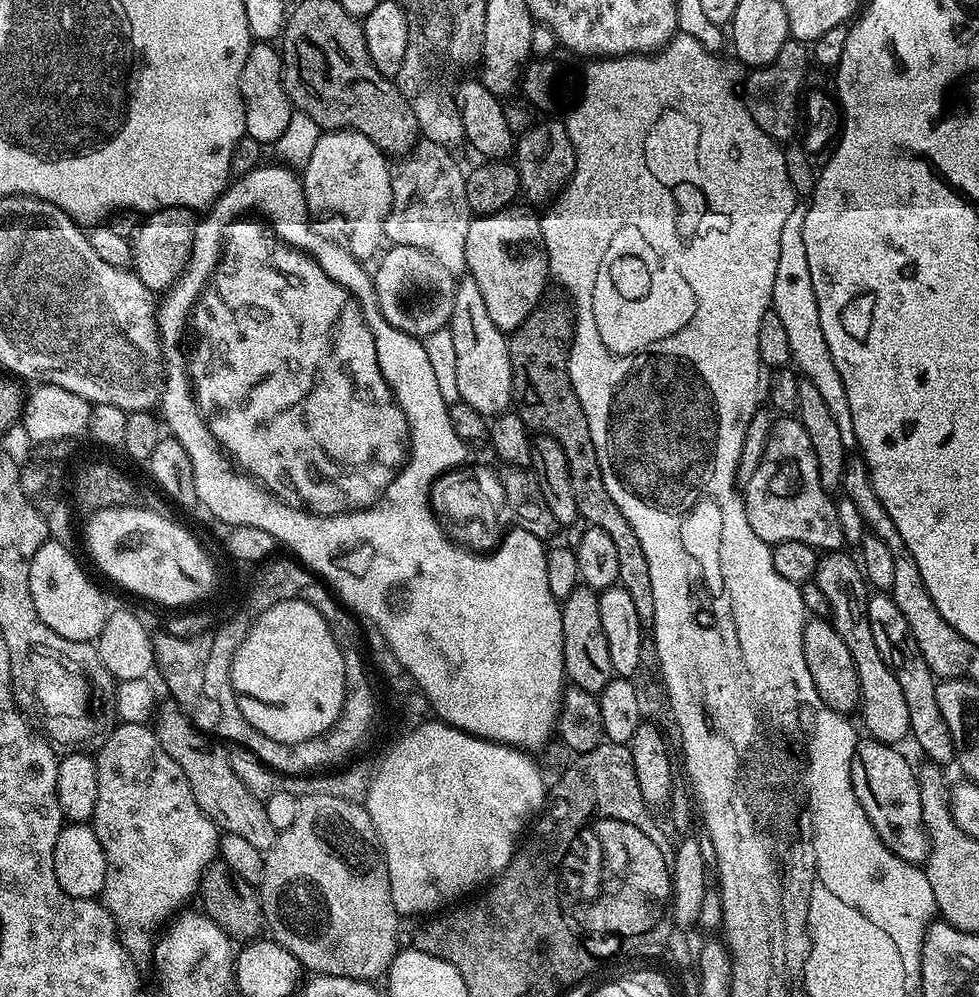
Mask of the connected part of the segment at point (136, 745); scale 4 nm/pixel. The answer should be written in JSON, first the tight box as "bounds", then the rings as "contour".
{"bounds":[90,723,221,954],"contour":[[[117,723],[115,727],[112,733],[109,731],[103,737],[104,745],[101,746],[100,753],[95,753],[94,756],[98,770],[98,802],[94,806],[90,823],[92,829],[98,834],[98,842],[102,842],[102,850],[106,854],[106,882],[102,893],[102,903],[112,915],[112,919],[116,921],[118,936],[123,940],[125,948],[133,954],[139,954],[139,952],[149,951],[150,937],[153,935],[152,927],[159,922],[160,916],[166,915],[174,908],[181,909],[184,906],[182,904],[186,903],[191,896],[193,899],[197,895],[200,878],[206,866],[210,866],[212,861],[217,859],[221,833],[214,821],[198,806],[198,802],[194,802],[194,794],[190,791],[190,782],[186,782],[186,774],[182,774],[182,766],[178,766],[178,762],[174,762],[174,758],[170,758],[170,754],[162,750],[155,731],[148,724]]]}

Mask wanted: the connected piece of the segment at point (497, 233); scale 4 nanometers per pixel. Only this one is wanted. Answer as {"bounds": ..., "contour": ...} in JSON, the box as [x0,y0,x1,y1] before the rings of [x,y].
{"bounds":[466,206,550,334],"contour":[[[509,206],[501,212],[477,215],[466,230],[466,270],[482,289],[486,311],[506,334],[516,331],[526,318],[541,307],[544,287],[550,284],[548,253],[544,251],[544,235],[540,216],[528,208]]]}

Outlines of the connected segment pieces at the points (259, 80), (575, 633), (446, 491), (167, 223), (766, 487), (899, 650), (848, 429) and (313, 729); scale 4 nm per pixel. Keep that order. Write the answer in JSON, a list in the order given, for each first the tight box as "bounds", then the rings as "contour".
[{"bounds":[240,43,294,146],"contour":[[[253,43],[246,54],[246,66],[242,66],[240,75],[240,97],[244,103],[246,114],[246,136],[254,139],[261,146],[275,145],[286,132],[294,111],[292,101],[289,100],[284,89],[284,62],[279,51],[276,52],[271,43]]]},{"bounds":[560,586,614,694],"contour":[[[578,586],[574,594],[560,604],[565,677],[575,687],[593,694],[598,694],[614,678],[610,646],[606,646],[606,633],[602,631],[602,614],[598,614],[599,601],[600,597],[593,589]]]},{"bounds":[428,464,506,550],"contour":[[[470,464],[443,472],[433,482],[428,502],[449,540],[469,550],[492,550],[497,547],[501,535],[500,512],[502,516],[506,508],[502,482],[495,467],[492,469],[484,464]]]},{"bounds":[130,208,197,293],"contour":[[[162,208],[159,212],[151,213],[147,218],[141,219],[138,227],[132,231],[130,268],[152,293],[163,293],[175,283],[182,269],[185,268],[197,221],[193,209]]]},{"bounds":[742,418,845,552],"contour":[[[780,418],[773,423],[762,462],[758,462],[758,470],[754,470],[750,482],[743,485],[742,495],[750,530],[754,530],[754,534],[758,534],[758,538],[762,538],[769,546],[778,542],[806,542],[812,548],[824,552],[838,552],[845,547],[837,501],[822,486],[818,458],[814,454],[810,434],[806,434],[799,419]]]},{"bounds":[868,591,954,765],"contour":[[[873,591],[868,597],[868,621],[870,631],[874,634],[874,643],[878,645],[878,654],[882,654],[894,678],[898,678],[898,686],[902,686],[902,694],[906,697],[906,710],[910,714],[911,739],[916,739],[917,746],[928,755],[925,757],[931,763],[951,765],[954,760],[954,742],[950,738],[950,726],[946,726],[942,710],[938,710],[938,680],[932,675],[930,666],[926,666],[914,642],[914,634],[908,632],[908,623],[902,610],[898,610],[898,602],[894,602],[894,598],[887,591]]]},{"bounds":[772,242,857,450],"contour":[[[799,242],[781,243],[778,250],[778,270],[774,273],[774,290],[772,291],[772,307],[774,314],[778,314],[782,326],[786,329],[790,341],[791,363],[795,365],[801,373],[809,380],[813,380],[822,390],[822,398],[826,402],[826,407],[830,409],[830,414],[834,418],[834,423],[842,433],[842,446],[846,450],[857,447],[856,435],[854,434],[854,418],[850,418],[850,398],[846,398],[846,386],[842,386],[842,374],[838,374],[838,366],[834,366],[834,358],[830,358],[830,346],[826,346],[826,334],[822,334],[822,318],[818,310],[818,302],[814,298],[814,282],[810,278],[810,262],[806,262],[806,246]]]},{"bounds":[232,598,344,744],"contour":[[[304,598],[280,601],[253,620],[245,641],[234,654],[232,684],[238,709],[255,730],[261,731],[274,742],[296,744],[323,736],[331,730],[344,708],[344,666],[344,654],[338,642],[334,642],[328,620],[314,610],[311,602]]]}]

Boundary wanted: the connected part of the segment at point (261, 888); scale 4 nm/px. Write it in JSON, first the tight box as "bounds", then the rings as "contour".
{"bounds":[258,794,402,981],"contour":[[[310,794],[298,799],[298,815],[286,830],[278,833],[274,846],[269,848],[264,858],[264,873],[262,882],[258,885],[258,895],[260,897],[260,909],[264,915],[264,923],[271,939],[281,944],[294,958],[298,958],[301,969],[318,976],[341,976],[342,978],[354,978],[355,980],[375,981],[375,976],[383,977],[392,959],[396,957],[398,945],[396,945],[396,931],[402,923],[394,906],[394,898],[390,894],[390,874],[386,866],[384,850],[380,847],[380,839],[376,833],[376,827],[372,825],[372,819],[367,807],[363,804],[346,802],[342,798],[334,798],[330,794]]]}

